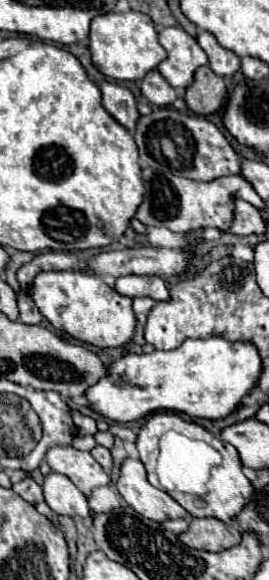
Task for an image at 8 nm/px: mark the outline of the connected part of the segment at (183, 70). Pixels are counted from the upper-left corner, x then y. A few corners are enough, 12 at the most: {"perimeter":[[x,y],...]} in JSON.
{"perimeter":[[181,26],[159,30],[167,58],[157,66],[187,88],[207,54]]}

